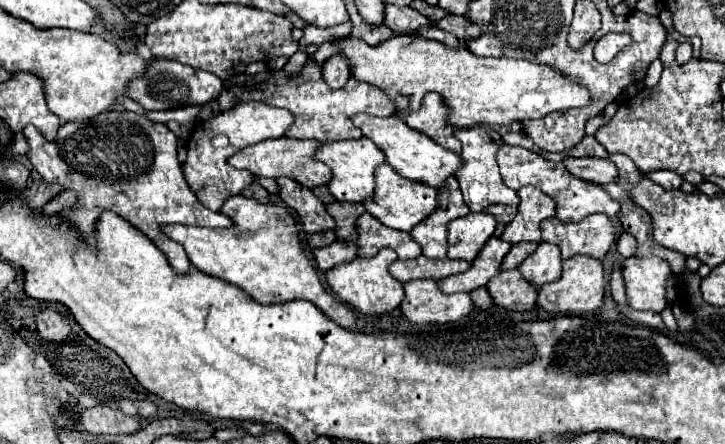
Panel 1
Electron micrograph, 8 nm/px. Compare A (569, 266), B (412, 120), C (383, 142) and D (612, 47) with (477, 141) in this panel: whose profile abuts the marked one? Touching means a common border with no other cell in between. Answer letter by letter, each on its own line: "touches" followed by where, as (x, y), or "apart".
A: apart
B: touches (457, 139)
C: touches (462, 165)
D: apart

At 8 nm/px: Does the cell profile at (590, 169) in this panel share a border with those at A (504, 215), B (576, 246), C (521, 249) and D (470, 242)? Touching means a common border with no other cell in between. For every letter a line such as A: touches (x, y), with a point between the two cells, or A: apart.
A: apart
B: apart
C: apart
D: apart

